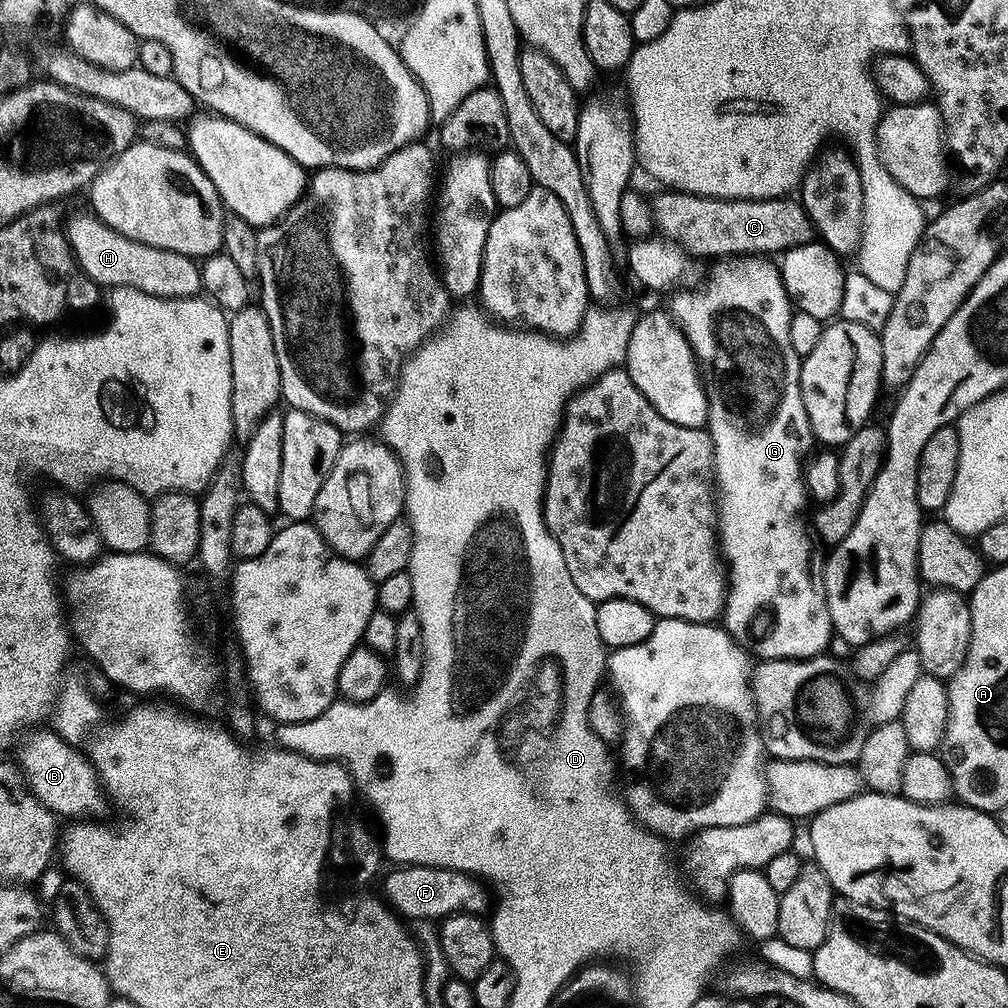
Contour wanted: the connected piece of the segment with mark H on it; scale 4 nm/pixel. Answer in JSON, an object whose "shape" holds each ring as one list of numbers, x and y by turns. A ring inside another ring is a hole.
{"shape":[[87,215,76,216,69,224,67,221,66,235,77,268,89,280,108,290,133,288,163,300,191,300,201,295,200,264,193,257,131,240,95,215]]}

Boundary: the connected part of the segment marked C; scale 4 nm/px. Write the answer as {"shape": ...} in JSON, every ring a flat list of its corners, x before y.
{"shape":[[660,190,650,200,652,223,663,239,684,249,689,257,735,258,757,254,783,254,789,248,807,244,814,229,804,205,796,198,778,200,716,200,689,192]]}

